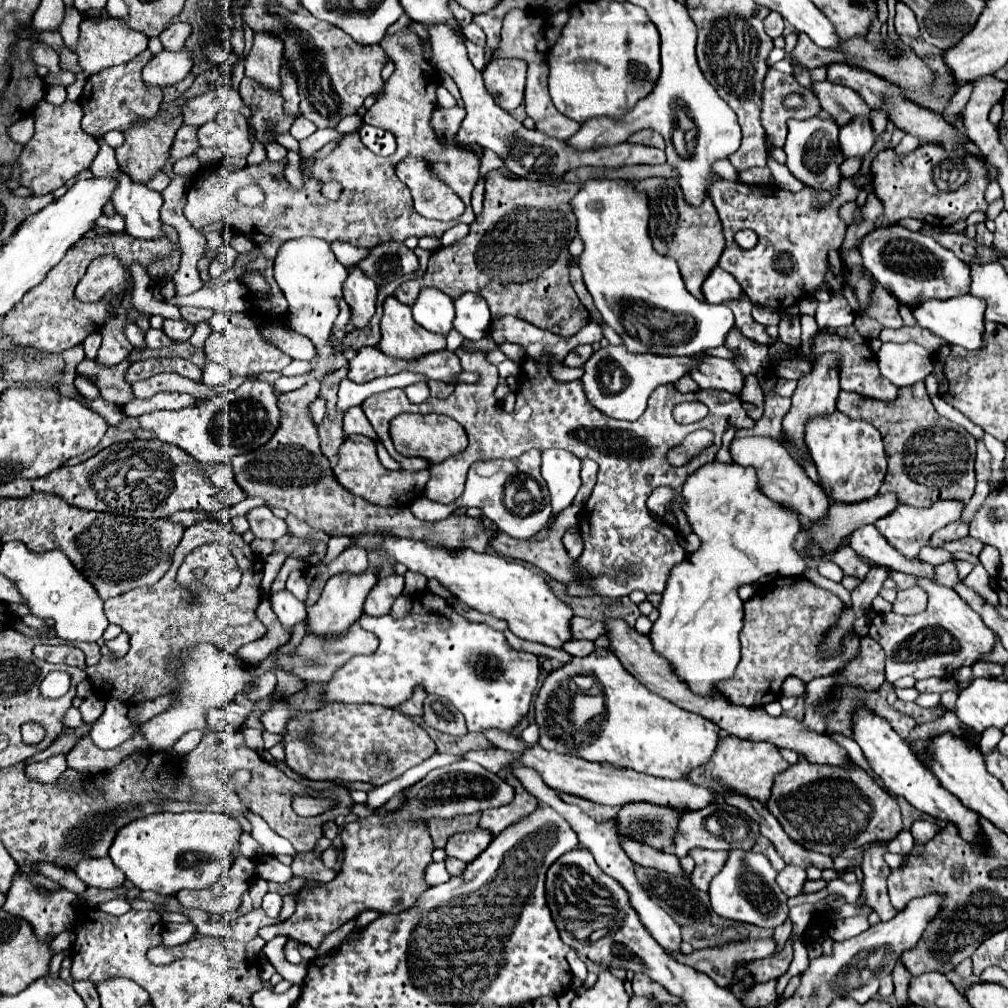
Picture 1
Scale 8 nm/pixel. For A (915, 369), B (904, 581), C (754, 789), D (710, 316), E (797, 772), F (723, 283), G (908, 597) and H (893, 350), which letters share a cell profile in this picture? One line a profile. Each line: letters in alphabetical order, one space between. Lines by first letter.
A H
B
C
D
E
F
G

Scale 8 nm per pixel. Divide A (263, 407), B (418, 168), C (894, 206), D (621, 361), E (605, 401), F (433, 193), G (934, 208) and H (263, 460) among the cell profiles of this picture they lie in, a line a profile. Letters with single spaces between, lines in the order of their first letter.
A
B F
C G
D E
H

